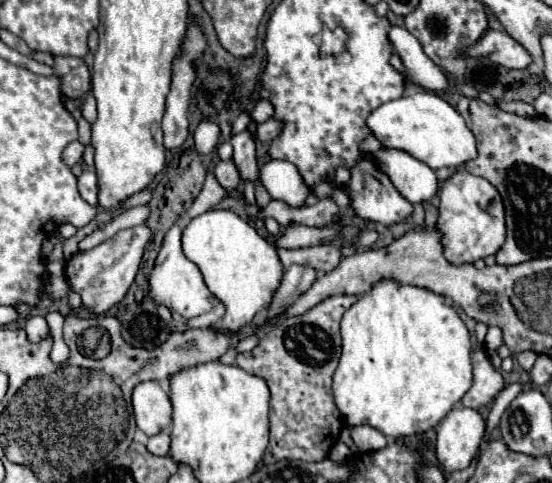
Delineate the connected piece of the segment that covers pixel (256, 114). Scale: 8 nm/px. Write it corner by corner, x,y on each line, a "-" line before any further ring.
267,99
259,101
259,103
253,107
253,111
251,111
253,123
265,123
271,115
273,115
273,107
271,107
271,103
269,103

